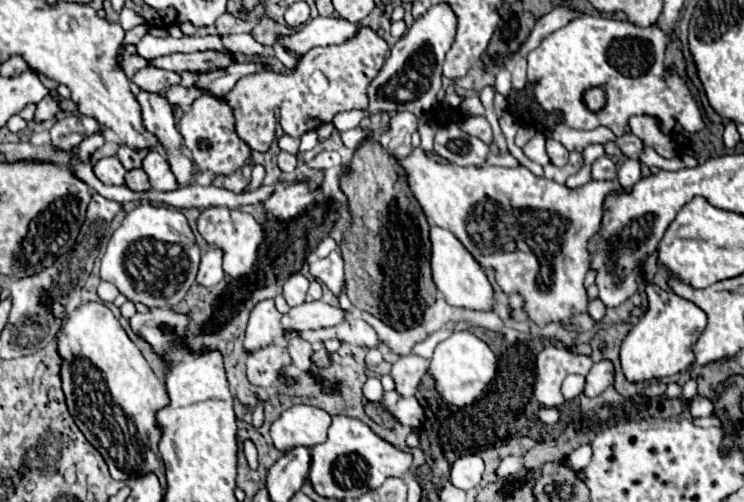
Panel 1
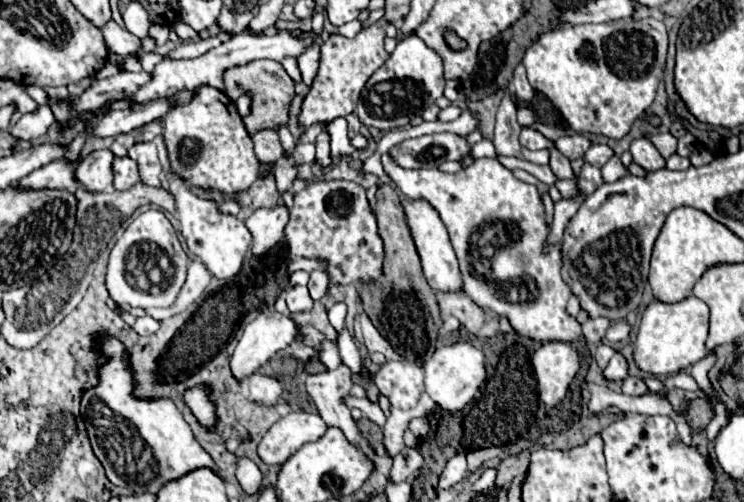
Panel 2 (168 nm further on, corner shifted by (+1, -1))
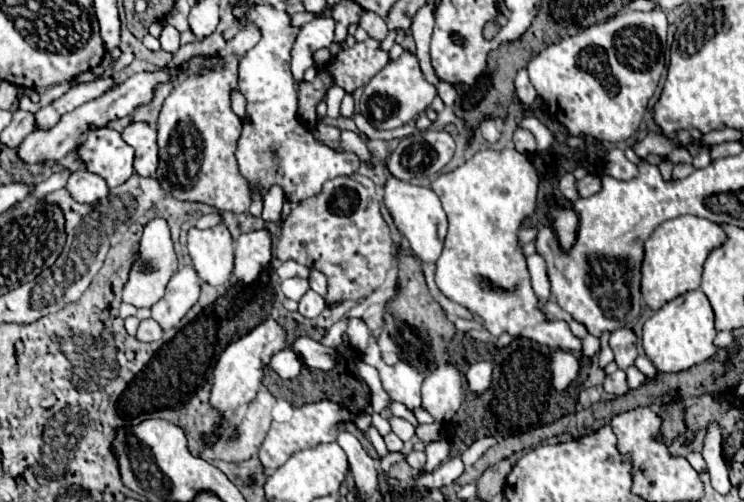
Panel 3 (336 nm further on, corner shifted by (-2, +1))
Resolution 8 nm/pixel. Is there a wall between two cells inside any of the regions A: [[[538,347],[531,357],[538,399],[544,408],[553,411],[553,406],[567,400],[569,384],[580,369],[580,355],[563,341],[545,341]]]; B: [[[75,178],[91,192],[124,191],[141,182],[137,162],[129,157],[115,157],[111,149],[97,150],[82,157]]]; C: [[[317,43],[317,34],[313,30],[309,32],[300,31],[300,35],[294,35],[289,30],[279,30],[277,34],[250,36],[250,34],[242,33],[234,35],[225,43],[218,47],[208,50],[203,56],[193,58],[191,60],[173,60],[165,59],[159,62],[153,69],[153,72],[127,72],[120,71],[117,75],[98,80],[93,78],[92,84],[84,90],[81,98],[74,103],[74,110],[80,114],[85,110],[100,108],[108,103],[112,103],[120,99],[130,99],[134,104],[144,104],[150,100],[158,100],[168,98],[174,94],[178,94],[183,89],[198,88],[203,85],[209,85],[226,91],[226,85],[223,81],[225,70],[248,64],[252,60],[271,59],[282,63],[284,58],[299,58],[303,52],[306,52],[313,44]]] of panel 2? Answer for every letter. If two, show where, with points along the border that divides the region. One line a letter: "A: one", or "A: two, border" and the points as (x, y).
A: one
B: two, border (115, 157), (112, 162), (112, 188)
C: two, border (150, 72), (152, 78), (128, 97)

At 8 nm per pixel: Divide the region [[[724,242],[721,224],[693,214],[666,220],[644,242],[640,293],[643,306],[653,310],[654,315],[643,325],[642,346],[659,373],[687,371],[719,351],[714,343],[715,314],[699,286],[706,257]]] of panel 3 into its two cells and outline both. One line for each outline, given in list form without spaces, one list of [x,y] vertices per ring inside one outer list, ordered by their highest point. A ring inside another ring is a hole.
[[[681,214],[660,224],[643,245],[644,258],[640,267],[643,306],[656,312],[673,298],[699,289],[706,257],[724,242],[725,232],[721,224],[701,216]]]
[[[690,290],[670,302],[643,325],[642,346],[645,356],[654,363],[659,373],[679,373],[706,362],[719,351],[714,340],[717,336],[715,314],[702,290]]]

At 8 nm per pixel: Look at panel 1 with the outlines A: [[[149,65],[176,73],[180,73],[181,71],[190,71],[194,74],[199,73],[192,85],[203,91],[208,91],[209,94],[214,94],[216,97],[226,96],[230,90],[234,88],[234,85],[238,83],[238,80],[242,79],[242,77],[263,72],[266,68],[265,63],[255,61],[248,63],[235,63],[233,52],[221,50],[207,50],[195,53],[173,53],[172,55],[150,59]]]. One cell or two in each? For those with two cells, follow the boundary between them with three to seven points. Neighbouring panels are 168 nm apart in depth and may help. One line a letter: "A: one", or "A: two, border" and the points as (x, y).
A: two, border (234, 63), (224, 68), (199, 73)

